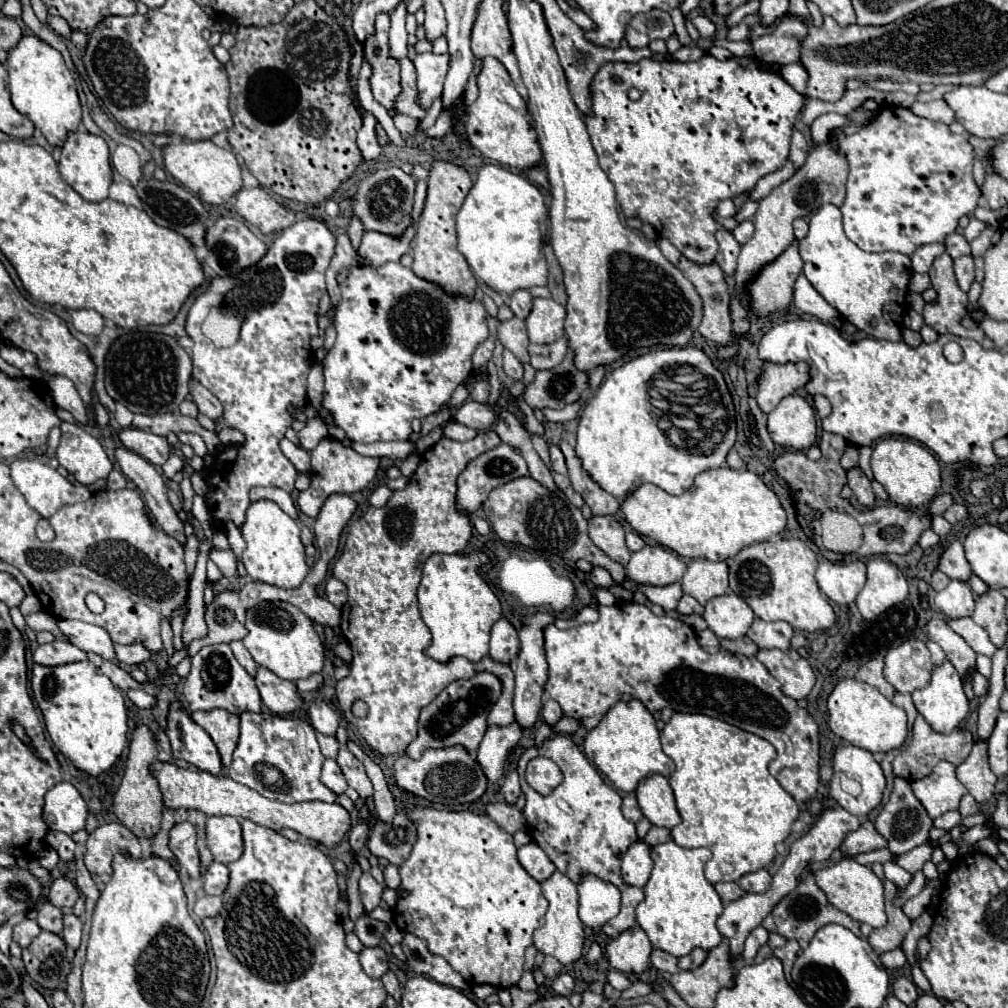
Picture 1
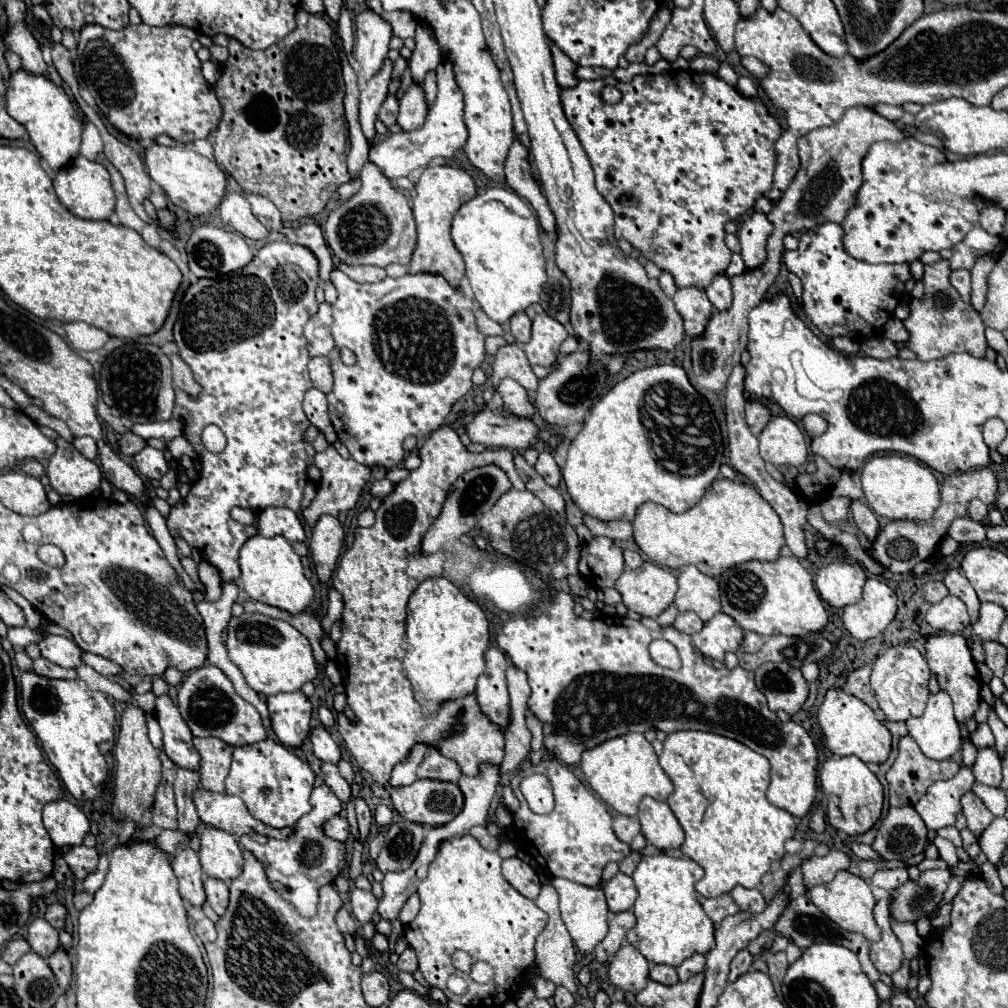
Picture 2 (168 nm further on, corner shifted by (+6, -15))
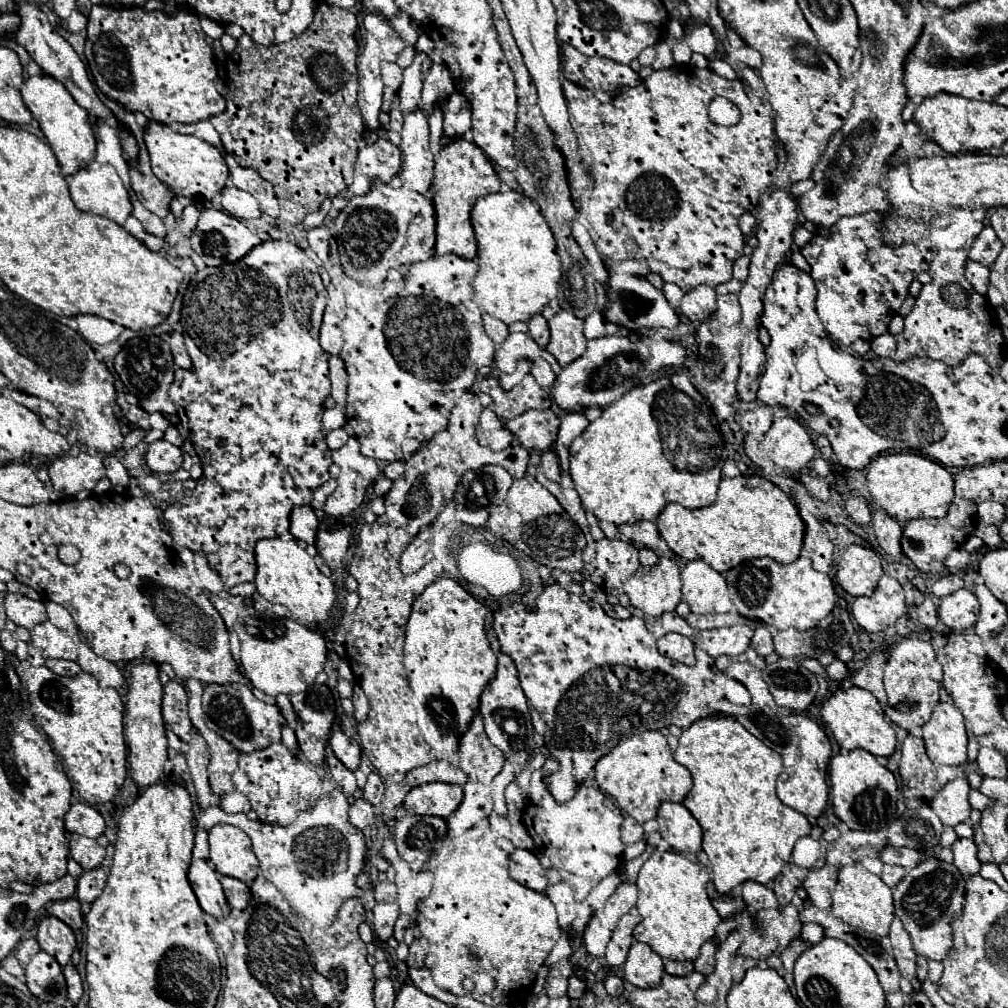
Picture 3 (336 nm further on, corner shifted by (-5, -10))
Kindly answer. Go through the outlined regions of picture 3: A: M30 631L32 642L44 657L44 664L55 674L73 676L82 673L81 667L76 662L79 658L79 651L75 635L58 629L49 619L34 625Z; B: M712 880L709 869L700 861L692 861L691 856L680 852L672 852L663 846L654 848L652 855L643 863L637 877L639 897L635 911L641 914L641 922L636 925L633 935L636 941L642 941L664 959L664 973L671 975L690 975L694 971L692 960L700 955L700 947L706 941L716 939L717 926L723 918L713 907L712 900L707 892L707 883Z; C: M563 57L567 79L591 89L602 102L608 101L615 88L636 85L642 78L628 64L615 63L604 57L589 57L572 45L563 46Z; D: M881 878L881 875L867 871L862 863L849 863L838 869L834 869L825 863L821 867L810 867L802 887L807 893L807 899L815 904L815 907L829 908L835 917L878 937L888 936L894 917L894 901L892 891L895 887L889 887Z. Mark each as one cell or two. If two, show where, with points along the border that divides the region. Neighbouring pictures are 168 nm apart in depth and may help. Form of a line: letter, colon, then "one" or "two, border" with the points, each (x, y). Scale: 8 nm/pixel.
A: two, border (44, 658), (61, 658), (75, 662)
B: two, border (664, 960), (685, 958), (691, 960)
C: one
D: two, border (838, 871), (837, 880), (829, 895), (829, 907)

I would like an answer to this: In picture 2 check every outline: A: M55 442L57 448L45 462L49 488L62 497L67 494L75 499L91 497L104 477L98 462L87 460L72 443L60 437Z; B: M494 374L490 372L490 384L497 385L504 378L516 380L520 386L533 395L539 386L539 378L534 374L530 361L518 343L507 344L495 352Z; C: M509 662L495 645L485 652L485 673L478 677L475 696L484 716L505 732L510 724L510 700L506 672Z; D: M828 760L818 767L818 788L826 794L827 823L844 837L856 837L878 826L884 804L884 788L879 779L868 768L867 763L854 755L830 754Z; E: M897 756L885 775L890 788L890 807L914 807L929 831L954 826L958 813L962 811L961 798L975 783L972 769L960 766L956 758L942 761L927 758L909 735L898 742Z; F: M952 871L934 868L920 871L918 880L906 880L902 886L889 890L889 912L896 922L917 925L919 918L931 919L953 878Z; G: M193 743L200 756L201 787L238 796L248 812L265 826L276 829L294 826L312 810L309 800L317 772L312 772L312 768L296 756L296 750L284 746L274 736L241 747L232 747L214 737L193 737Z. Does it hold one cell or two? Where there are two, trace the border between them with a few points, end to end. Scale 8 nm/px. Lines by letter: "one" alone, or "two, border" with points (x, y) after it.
A: one
B: one
C: one
D: one
E: two, border (961, 766), (951, 777), (936, 781), (913, 806)
F: one
G: two, border (233, 747), (231, 764), (223, 784), (225, 790)

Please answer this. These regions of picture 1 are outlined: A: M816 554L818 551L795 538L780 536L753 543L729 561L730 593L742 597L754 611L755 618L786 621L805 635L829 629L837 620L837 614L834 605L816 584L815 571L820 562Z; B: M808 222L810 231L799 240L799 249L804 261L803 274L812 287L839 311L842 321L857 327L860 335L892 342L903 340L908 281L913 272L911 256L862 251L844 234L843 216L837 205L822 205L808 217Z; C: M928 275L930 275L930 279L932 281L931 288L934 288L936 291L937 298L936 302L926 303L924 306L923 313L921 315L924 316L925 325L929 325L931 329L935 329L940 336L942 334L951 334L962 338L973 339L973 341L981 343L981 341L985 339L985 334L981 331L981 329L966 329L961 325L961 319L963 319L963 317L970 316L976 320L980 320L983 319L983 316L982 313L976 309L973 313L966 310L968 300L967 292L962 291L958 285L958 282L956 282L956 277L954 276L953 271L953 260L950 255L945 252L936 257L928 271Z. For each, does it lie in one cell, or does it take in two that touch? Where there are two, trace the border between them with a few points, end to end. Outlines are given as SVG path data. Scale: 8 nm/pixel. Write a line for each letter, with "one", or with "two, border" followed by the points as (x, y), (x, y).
A: one
B: one
C: one

